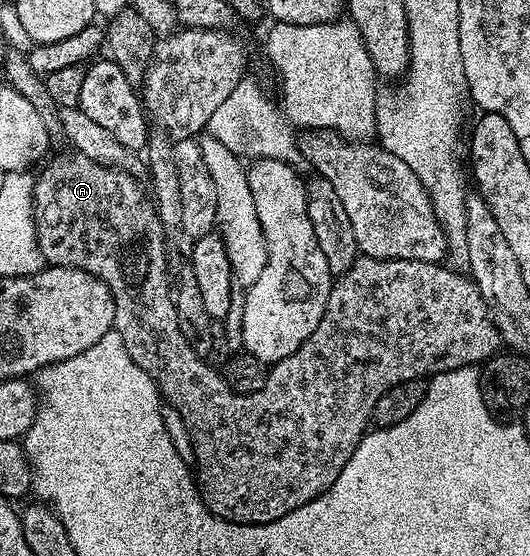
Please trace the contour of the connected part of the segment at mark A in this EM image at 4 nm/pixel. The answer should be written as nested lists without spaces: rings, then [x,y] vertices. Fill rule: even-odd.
[[[75,151],[67,152],[61,157],[54,158],[52,162],[49,160],[39,170],[39,172],[41,171],[40,177],[38,173],[32,187],[32,218],[36,224],[36,243],[40,248],[40,254],[48,265],[85,269],[106,285],[114,299],[114,331],[118,335],[122,335],[122,343],[126,347],[126,351],[130,351],[130,359],[134,359],[134,363],[138,363],[138,367],[142,367],[142,371],[146,371],[146,375],[150,375],[150,379],[154,379],[161,398],[167,404],[172,405],[174,410],[181,415],[183,422],[186,423],[190,442],[193,444],[194,480],[199,488],[200,497],[206,508],[215,517],[222,518],[223,521],[233,521],[239,525],[270,523],[274,519],[282,519],[282,515],[290,515],[290,511],[310,503],[315,497],[322,496],[332,486],[334,479],[338,479],[338,475],[342,475],[342,467],[346,467],[350,455],[354,455],[358,443],[364,438],[364,434],[369,428],[374,403],[378,403],[378,399],[382,399],[382,395],[387,389],[403,381],[431,379],[438,373],[461,369],[463,365],[479,366],[488,358],[501,352],[500,333],[496,330],[492,314],[488,312],[488,305],[482,299],[476,284],[472,282],[471,276],[465,275],[463,272],[461,272],[462,274],[455,273],[454,270],[447,269],[447,264],[444,263],[422,263],[410,259],[387,261],[360,255],[350,267],[350,271],[346,271],[333,280],[330,299],[326,299],[326,311],[322,315],[318,327],[314,327],[314,335],[310,335],[310,339],[306,339],[306,343],[302,343],[302,347],[298,347],[298,351],[294,351],[294,355],[286,355],[286,359],[275,362],[268,369],[266,383],[262,383],[262,387],[258,391],[235,393],[224,382],[223,376],[217,370],[215,373],[204,362],[205,358],[193,349],[191,343],[186,339],[186,335],[182,335],[182,331],[178,331],[178,311],[173,290],[170,288],[170,281],[168,285],[168,259],[164,255],[166,231],[150,202],[149,194],[147,192],[144,194],[140,190],[139,183],[130,174],[123,173],[125,171],[123,168],[94,163],[94,159],[86,159],[86,155]]]

